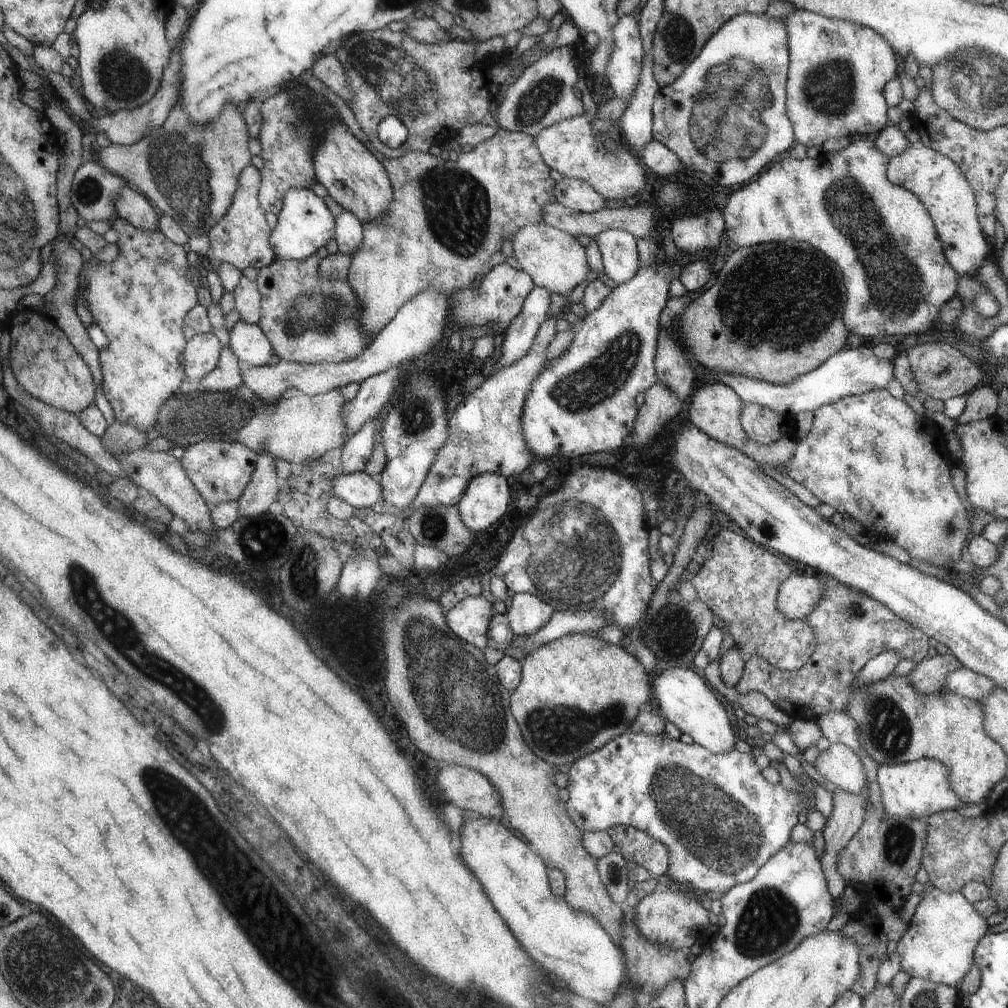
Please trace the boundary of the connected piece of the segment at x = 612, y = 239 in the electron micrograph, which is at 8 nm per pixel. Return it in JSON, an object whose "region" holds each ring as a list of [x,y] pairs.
{"region":[[[606,229],[594,240],[602,255],[604,272],[616,284],[628,282],[637,273],[637,237],[622,229]]]}

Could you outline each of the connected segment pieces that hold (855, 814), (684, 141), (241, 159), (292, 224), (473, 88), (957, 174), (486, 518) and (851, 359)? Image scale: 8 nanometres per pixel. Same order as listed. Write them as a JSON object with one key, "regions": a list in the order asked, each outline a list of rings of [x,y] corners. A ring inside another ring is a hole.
{"regions":[[[[869,785],[864,786],[860,794],[850,794],[850,792],[846,792],[845,790],[842,790],[842,788],[838,787],[833,791],[834,810],[823,829],[824,844],[826,844],[826,848],[824,848],[824,852],[822,852],[820,862],[828,883],[830,894],[834,900],[842,896],[847,887],[844,876],[838,872],[838,856],[840,856],[840,850],[848,846],[848,842],[850,842],[854,833],[860,828],[860,826],[862,826],[862,822],[864,822],[868,788]]],[[[742,13],[732,20],[722,25],[712,37],[708,44],[702,47],[698,56],[694,58],[689,68],[668,86],[660,87],[660,94],[666,98],[664,104],[664,114],[654,114],[654,136],[653,139],[661,142],[664,146],[674,151],[680,158],[682,164],[689,171],[704,172],[708,174],[714,182],[721,186],[734,186],[734,184],[744,184],[752,180],[756,174],[760,174],[772,160],[786,152],[788,147],[794,142],[793,123],[789,119],[789,112],[786,110],[788,100],[788,72],[789,72],[789,29],[785,21],[777,18],[770,18],[766,14]]],[[[226,105],[220,117],[214,118],[209,125],[196,124],[184,108],[172,107],[168,120],[150,130],[142,140],[134,145],[112,143],[109,147],[96,151],[96,160],[109,171],[122,176],[126,184],[140,191],[153,206],[164,215],[173,218],[188,236],[207,235],[229,212],[233,198],[240,188],[241,174],[248,164],[252,165],[252,156],[248,152],[248,129],[242,116],[242,109]]],[[[290,189],[277,214],[276,226],[272,228],[273,251],[278,259],[301,261],[312,257],[336,237],[336,217],[330,212],[325,200],[312,189]]],[[[386,26],[384,29],[354,34],[337,49],[335,55],[344,64],[350,88],[354,92],[354,98],[347,102],[348,108],[354,113],[370,144],[388,159],[400,158],[406,150],[428,153],[431,146],[442,146],[466,125],[480,124],[484,114],[492,108],[482,64],[476,59],[476,43],[470,44],[470,40],[451,38],[440,44],[428,44],[412,38],[406,31],[396,32]],[[392,115],[400,117],[408,128],[406,142],[395,149],[388,148],[378,138],[378,124]]],[[[913,144],[906,152],[899,154],[897,157],[890,158],[888,166],[889,179],[898,186],[905,187],[906,190],[913,192],[928,208],[936,224],[937,234],[945,248],[945,254],[959,276],[966,274],[976,274],[984,266],[984,258],[988,254],[987,236],[982,234],[982,227],[978,222],[977,202],[974,191],[970,186],[966,176],[962,174],[958,166],[946,155],[940,154],[932,148],[926,148],[922,144]]],[[[482,473],[469,481],[464,496],[458,502],[461,518],[473,532],[484,530],[496,522],[510,504],[510,486],[498,473]]],[[[862,345],[858,348],[839,350],[817,369],[803,374],[790,384],[774,384],[748,378],[748,376],[728,374],[728,372],[716,372],[716,380],[720,380],[721,383],[737,391],[746,404],[756,402],[758,406],[768,406],[770,410],[778,410],[780,414],[798,414],[806,410],[815,411],[820,406],[832,404],[844,396],[859,395],[874,389],[886,389],[888,382],[894,378],[893,370],[892,359],[878,358],[872,352],[872,348]]]]}

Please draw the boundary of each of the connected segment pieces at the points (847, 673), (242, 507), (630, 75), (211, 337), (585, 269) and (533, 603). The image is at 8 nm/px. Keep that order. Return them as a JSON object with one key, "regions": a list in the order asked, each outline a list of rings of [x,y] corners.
{"regions":[[[[831,582],[828,585],[825,600],[814,609],[807,617],[807,622],[817,634],[817,648],[814,649],[813,656],[802,666],[794,671],[783,671],[772,666],[765,658],[758,655],[758,658],[749,658],[745,661],[744,676],[735,686],[738,694],[748,694],[756,691],[763,694],[776,706],[786,712],[792,720],[796,719],[817,719],[822,714],[830,711],[848,710],[850,700],[850,688],[854,683],[854,678],[861,672],[866,664],[878,654],[886,650],[896,650],[900,658],[914,660],[919,663],[922,658],[928,656],[928,638],[922,630],[912,626],[905,619],[900,618],[890,610],[889,606],[884,606],[881,602],[876,602],[868,594],[862,594],[858,590],[852,590],[849,586],[844,586],[838,582]]],[[[270,452],[258,453],[253,478],[246,485],[245,492],[237,500],[238,518],[250,518],[266,514],[272,502],[278,500],[281,480],[276,473],[275,458]]],[[[634,13],[621,16],[616,28],[613,29],[614,43],[617,46],[614,49],[613,56],[610,57],[609,66],[606,69],[606,80],[615,92],[618,98],[624,98],[630,102],[630,98],[637,92],[641,82],[642,65],[645,52],[643,51],[643,42],[641,37],[640,18]]],[[[197,334],[190,338],[183,354],[183,365],[192,385],[197,385],[218,366],[224,346],[217,334]]],[[[542,222],[529,224],[518,230],[511,242],[513,263],[533,277],[535,286],[566,296],[578,284],[587,281],[587,275],[591,270],[588,254],[574,235]]],[[[516,593],[512,598],[508,617],[510,628],[515,635],[534,634],[541,626],[546,626],[554,614],[554,608],[538,596]]]]}

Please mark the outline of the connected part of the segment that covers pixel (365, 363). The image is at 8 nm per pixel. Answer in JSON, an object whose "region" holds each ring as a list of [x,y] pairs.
{"region":[[[426,288],[420,294],[416,294],[398,310],[396,316],[378,332],[378,336],[364,349],[362,354],[358,354],[354,360],[339,363],[297,363],[281,360],[274,366],[254,366],[241,363],[243,385],[262,398],[264,402],[278,402],[282,392],[288,388],[296,387],[298,390],[316,396],[324,394],[334,388],[340,388],[352,382],[361,383],[371,376],[390,370],[397,364],[404,364],[410,358],[416,358],[428,350],[432,350],[438,340],[441,339],[446,324],[450,298],[436,290],[436,288]]]}

